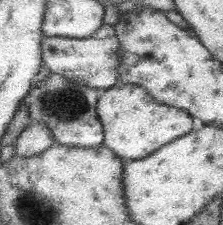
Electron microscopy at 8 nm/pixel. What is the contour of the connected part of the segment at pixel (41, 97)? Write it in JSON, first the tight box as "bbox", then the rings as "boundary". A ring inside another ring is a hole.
{"bbox":[23,73,104,148],"boundary":[[[50,73],[43,83],[35,82],[23,104],[27,104],[32,121],[43,122],[53,132],[55,144],[63,146],[94,148],[104,144],[104,123],[98,114],[98,101],[101,92],[71,80],[59,73]]]}

